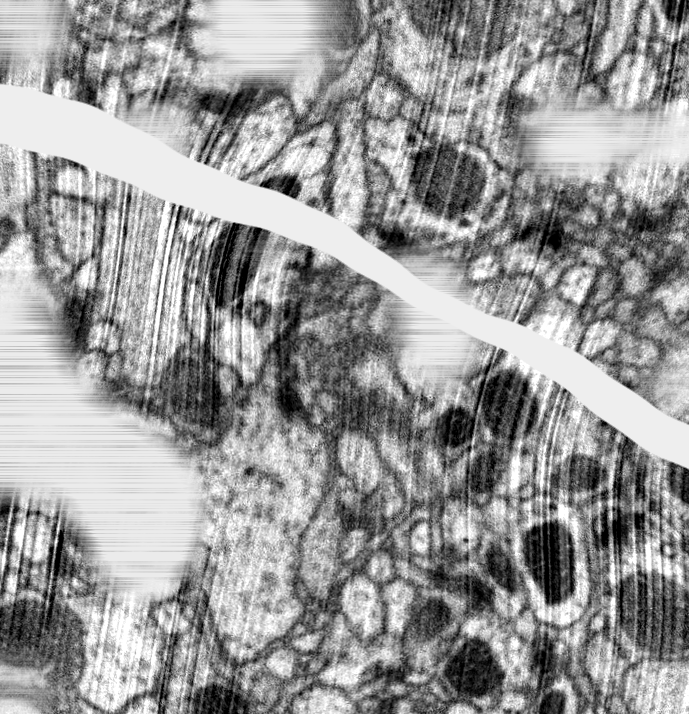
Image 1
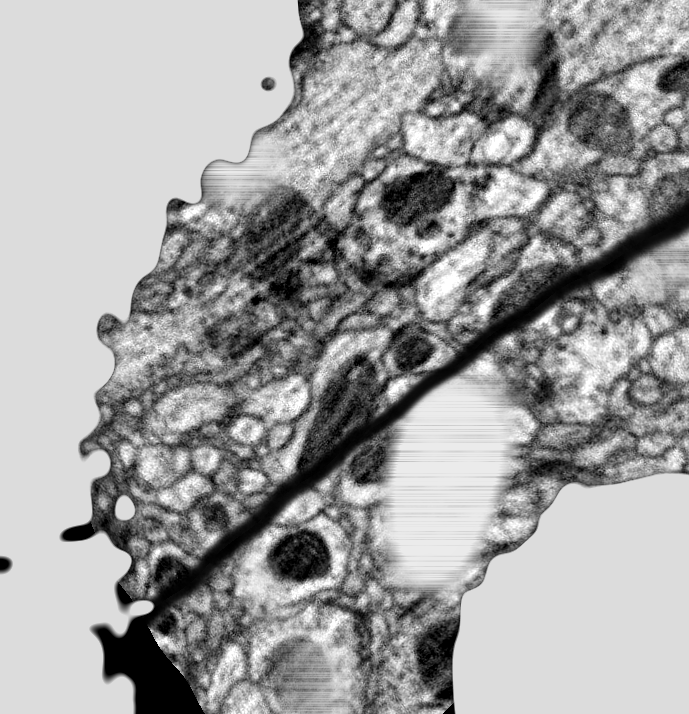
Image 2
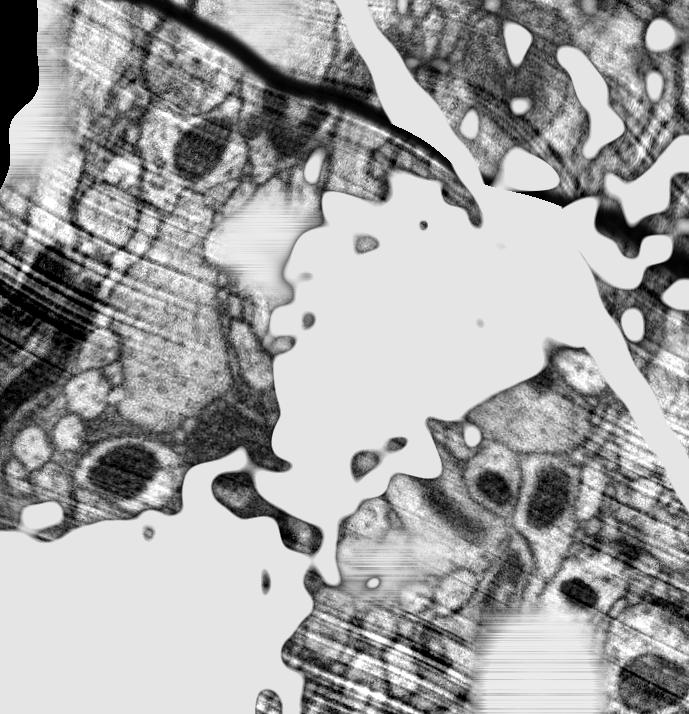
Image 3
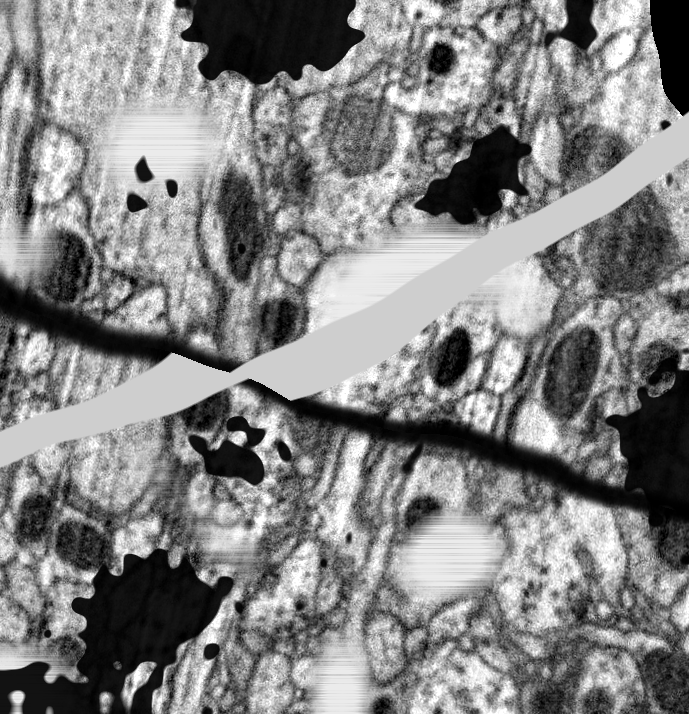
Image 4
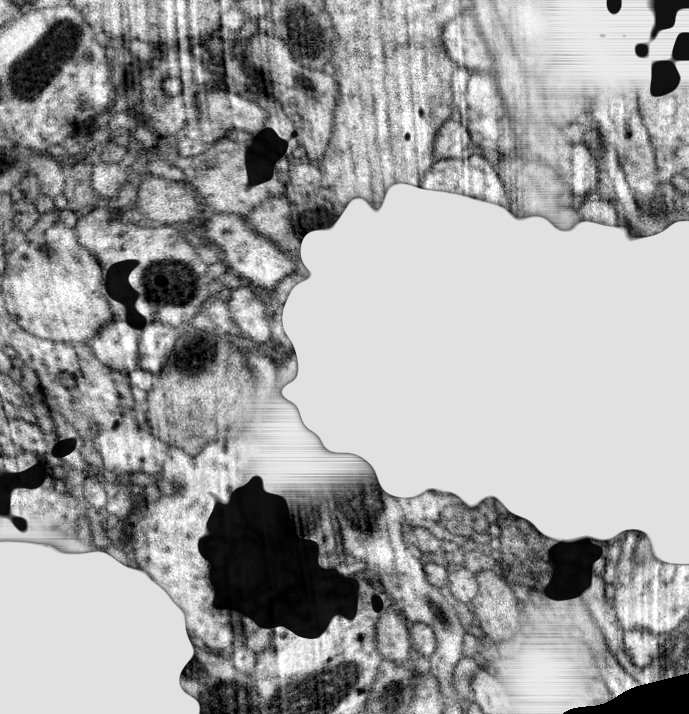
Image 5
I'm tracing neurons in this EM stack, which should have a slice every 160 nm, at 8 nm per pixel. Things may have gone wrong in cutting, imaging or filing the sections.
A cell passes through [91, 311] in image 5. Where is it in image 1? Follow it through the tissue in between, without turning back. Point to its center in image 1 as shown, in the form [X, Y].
[634, 79]

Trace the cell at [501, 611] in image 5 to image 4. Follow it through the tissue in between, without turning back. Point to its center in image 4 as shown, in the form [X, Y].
[270, 690]

